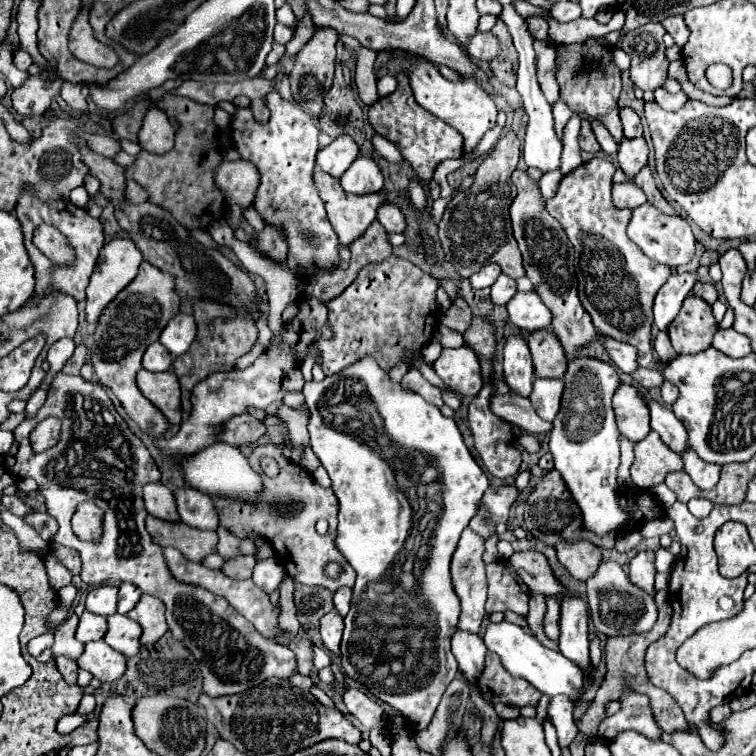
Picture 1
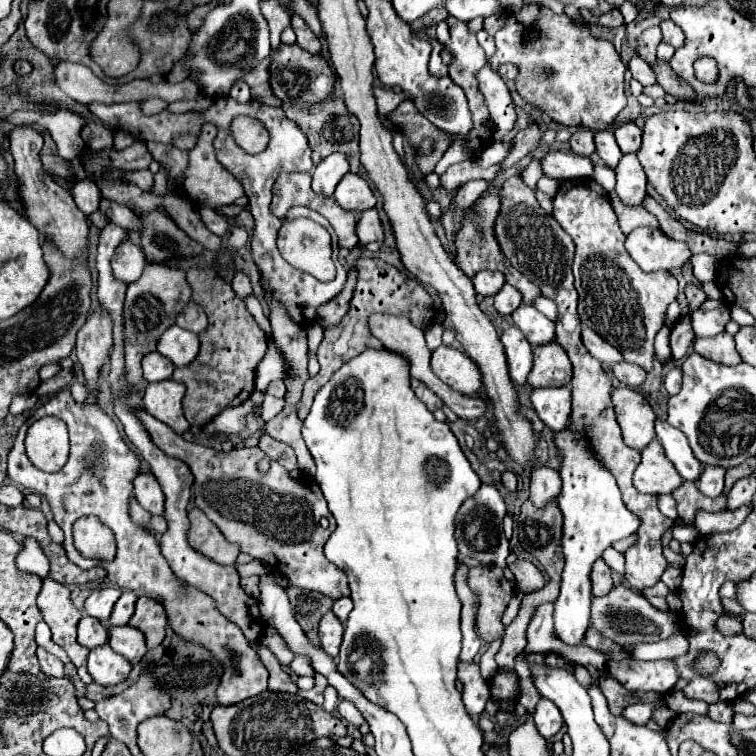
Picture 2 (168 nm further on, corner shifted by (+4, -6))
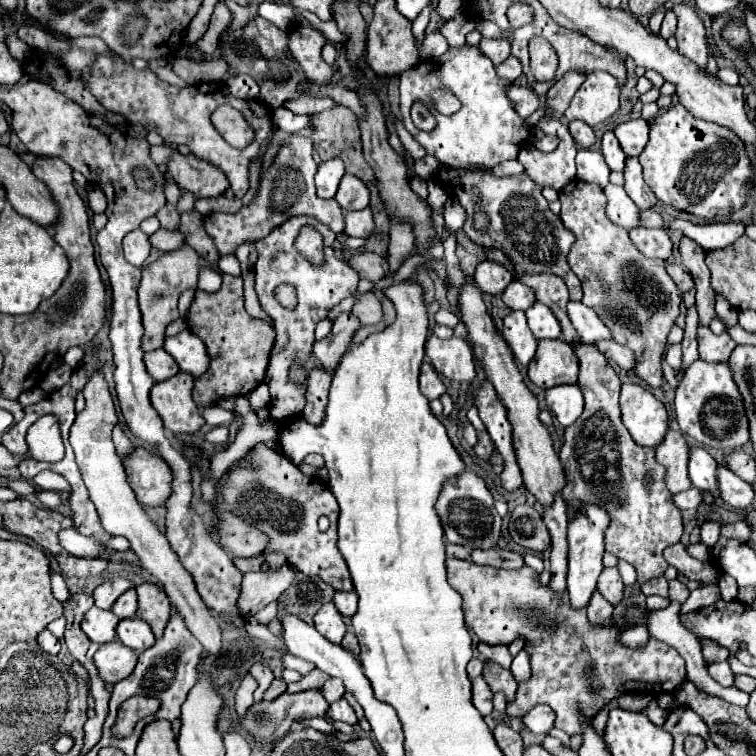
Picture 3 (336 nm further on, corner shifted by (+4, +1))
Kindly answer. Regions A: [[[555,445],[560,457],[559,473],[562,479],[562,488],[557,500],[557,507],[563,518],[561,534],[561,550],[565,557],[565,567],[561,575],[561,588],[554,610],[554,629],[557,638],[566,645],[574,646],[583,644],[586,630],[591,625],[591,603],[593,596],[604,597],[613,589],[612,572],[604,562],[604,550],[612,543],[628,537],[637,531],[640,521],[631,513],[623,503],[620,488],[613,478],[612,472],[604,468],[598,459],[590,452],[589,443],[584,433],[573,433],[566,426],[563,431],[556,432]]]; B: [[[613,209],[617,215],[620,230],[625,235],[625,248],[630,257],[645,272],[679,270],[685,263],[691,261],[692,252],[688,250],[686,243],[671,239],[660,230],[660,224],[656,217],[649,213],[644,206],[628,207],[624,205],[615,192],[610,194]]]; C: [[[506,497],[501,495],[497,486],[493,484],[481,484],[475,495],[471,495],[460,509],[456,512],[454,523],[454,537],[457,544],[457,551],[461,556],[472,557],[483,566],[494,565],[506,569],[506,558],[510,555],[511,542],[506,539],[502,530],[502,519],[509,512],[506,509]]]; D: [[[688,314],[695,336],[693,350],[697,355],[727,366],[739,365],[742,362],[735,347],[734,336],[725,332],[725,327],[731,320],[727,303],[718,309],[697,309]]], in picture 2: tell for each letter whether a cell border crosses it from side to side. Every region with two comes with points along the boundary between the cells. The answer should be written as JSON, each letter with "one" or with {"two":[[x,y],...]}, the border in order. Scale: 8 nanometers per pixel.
{"A":{"two":[[602,558],[600,557],[593,564],[590,571],[590,585],[593,595]]},"B":{"two":[[659,230],[648,226],[638,226],[625,236]]},"C":"one","D":{"two":[[724,332],[722,331],[709,337],[695,338]]}}

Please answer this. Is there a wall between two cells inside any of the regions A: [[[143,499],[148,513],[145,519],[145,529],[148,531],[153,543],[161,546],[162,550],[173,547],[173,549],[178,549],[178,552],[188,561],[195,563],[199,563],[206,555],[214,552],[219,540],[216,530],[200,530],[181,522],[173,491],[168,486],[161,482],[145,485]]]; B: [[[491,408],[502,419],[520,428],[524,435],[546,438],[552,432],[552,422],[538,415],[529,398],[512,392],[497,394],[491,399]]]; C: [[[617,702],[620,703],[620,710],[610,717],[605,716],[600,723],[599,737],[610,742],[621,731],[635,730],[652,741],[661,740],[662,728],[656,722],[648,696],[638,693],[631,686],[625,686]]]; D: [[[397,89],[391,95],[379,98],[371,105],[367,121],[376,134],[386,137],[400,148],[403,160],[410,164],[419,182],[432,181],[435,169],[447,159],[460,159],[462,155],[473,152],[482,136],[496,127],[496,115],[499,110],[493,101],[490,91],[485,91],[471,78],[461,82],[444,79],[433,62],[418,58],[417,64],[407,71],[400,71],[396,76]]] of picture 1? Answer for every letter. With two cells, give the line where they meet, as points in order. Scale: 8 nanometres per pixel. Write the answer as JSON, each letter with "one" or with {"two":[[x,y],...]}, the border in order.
{"A":{"two":[[148,515],[150,514],[170,522],[181,522]]},"B":"one","C":"one","D":{"two":[[407,71],[409,85],[415,100],[422,107],[453,126],[461,134],[465,153]]}}

